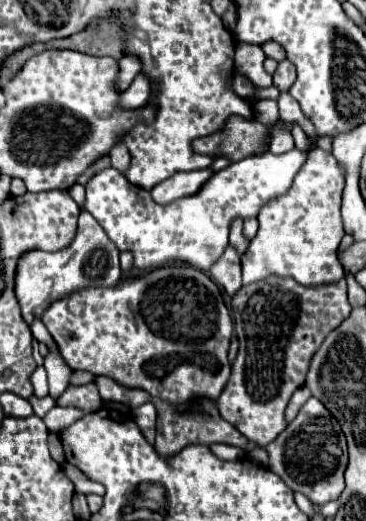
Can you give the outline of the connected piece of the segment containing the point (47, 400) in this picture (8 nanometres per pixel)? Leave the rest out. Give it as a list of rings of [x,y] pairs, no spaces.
[[[33,395],[29,398],[29,402],[33,406],[34,414],[40,418],[43,418],[56,404],[56,402],[49,395],[42,399]]]

